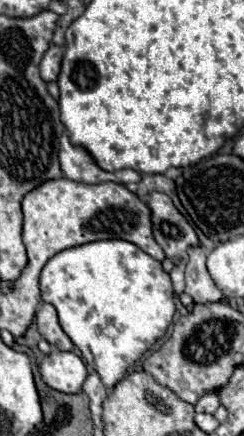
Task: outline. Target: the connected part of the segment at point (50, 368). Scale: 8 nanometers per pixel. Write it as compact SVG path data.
M53 351L47 355L39 367L43 381L61 393L79 393L83 387L83 381L87 379L87 365L83 359L69 351Z

